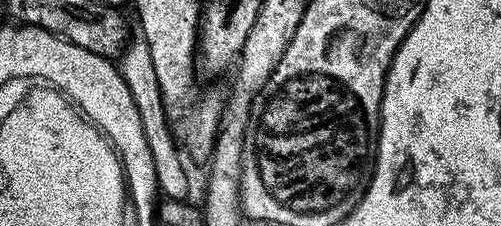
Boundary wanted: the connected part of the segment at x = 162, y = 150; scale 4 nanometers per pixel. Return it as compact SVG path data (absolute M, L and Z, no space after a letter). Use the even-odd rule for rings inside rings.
M142 36L129 41L120 58L120 73L130 88L134 102L138 106L142 118L143 132L146 142L150 146L151 155L154 156L157 187L167 199L176 202L185 202L190 196L190 180L180 160L182 159L177 143L171 134L171 125L164 110L164 101L161 98L161 89L158 88L158 78L155 75L154 60L151 59L149 45Z

